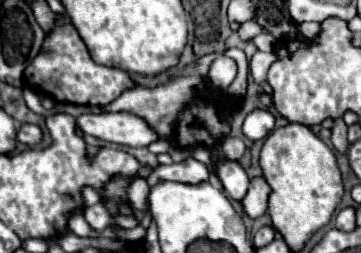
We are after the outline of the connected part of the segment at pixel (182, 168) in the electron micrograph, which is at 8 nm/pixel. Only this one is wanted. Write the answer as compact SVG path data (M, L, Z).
M189 156L183 162L173 162L169 166L157 166L147 180L151 186L157 180L175 180L175 182L185 182L185 184L199 184L199 182L209 180L209 170L205 164L201 164L199 160Z

